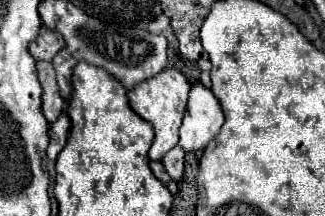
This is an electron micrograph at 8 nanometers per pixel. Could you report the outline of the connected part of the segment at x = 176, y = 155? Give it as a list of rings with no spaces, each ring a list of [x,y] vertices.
[[[179,146],[171,148],[171,150],[163,156],[161,162],[163,162],[167,174],[171,176],[171,180],[179,180],[179,178],[183,176],[183,156],[185,156],[185,152],[183,152]]]

